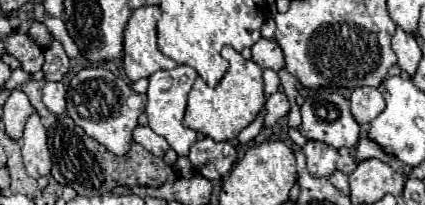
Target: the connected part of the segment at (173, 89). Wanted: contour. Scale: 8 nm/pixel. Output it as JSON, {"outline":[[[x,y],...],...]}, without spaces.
{"outline":[[[176,66],[174,70],[160,70],[150,76],[150,86],[148,86],[148,104],[146,104],[146,114],[148,114],[148,126],[164,136],[168,144],[176,150],[178,156],[188,156],[190,146],[196,142],[196,132],[190,128],[182,126],[182,118],[186,112],[186,102],[188,102],[188,92],[196,80],[198,72],[192,66]]]}

